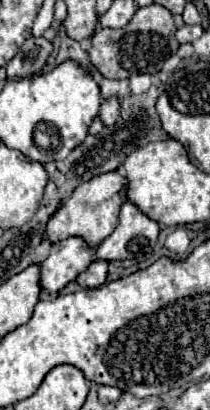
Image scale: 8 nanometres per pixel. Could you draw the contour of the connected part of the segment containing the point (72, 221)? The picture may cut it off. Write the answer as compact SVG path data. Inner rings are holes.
M119 170L105 172L101 176L95 176L89 182L81 184L73 192L73 196L67 198L59 206L59 210L49 218L47 238L51 242L59 242L59 240L69 238L69 236L83 236L89 246L97 246L117 226L117 212L119 212L121 204L125 202L125 188L127 188L127 180Z

